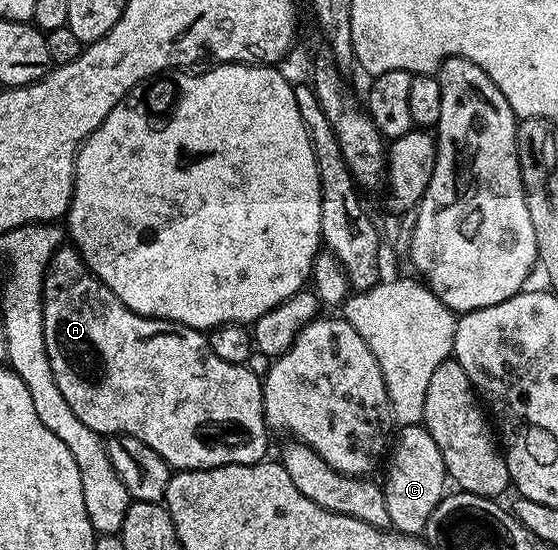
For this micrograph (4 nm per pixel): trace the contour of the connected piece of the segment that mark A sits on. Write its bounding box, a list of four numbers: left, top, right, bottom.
[42,246,271,470]

